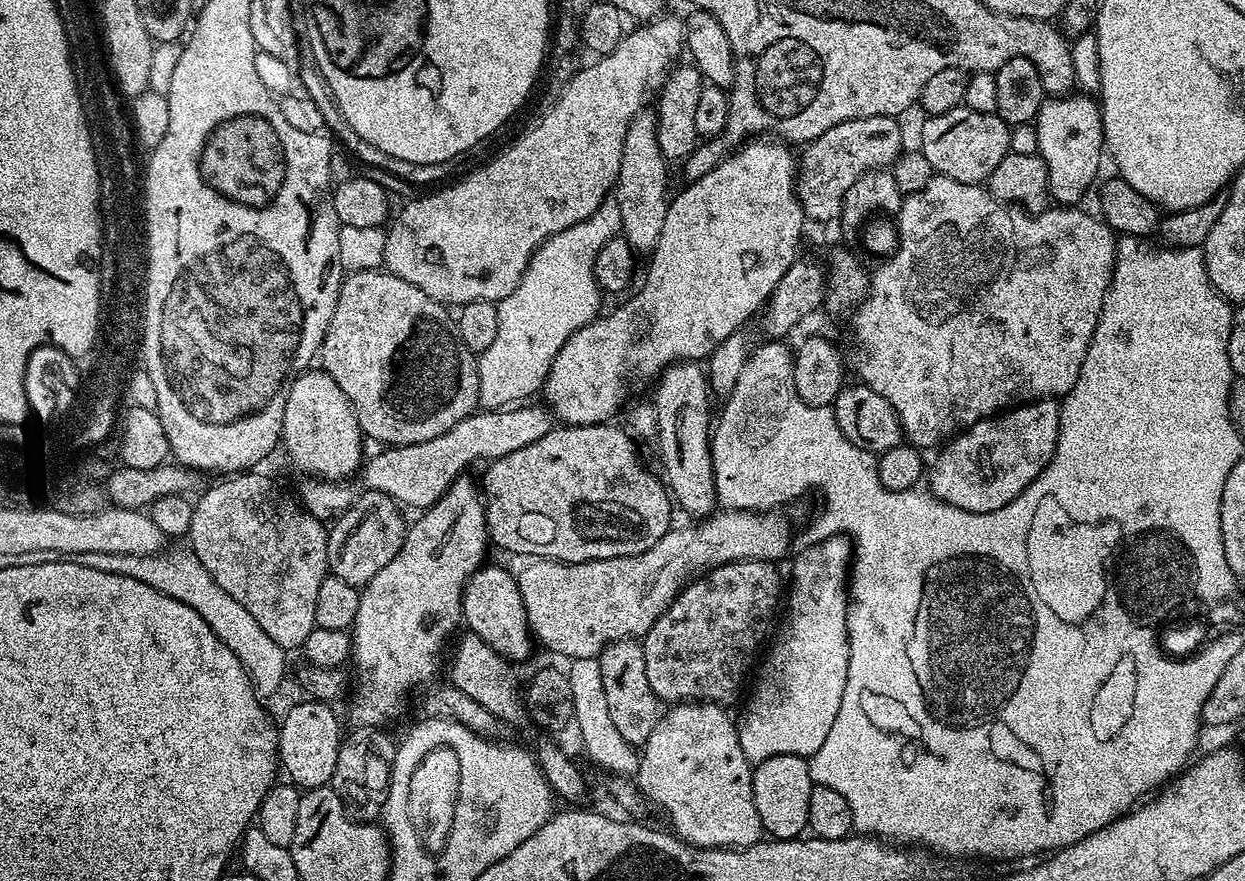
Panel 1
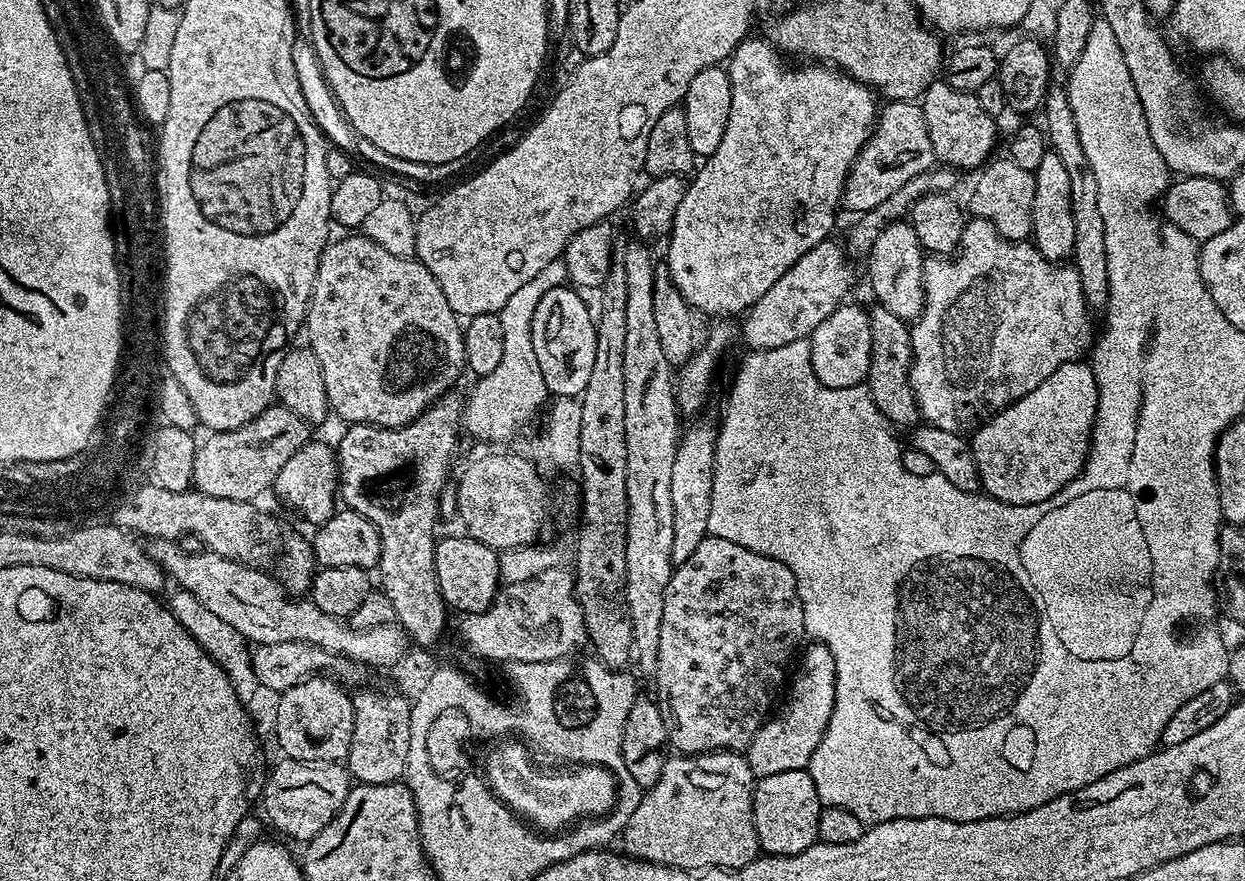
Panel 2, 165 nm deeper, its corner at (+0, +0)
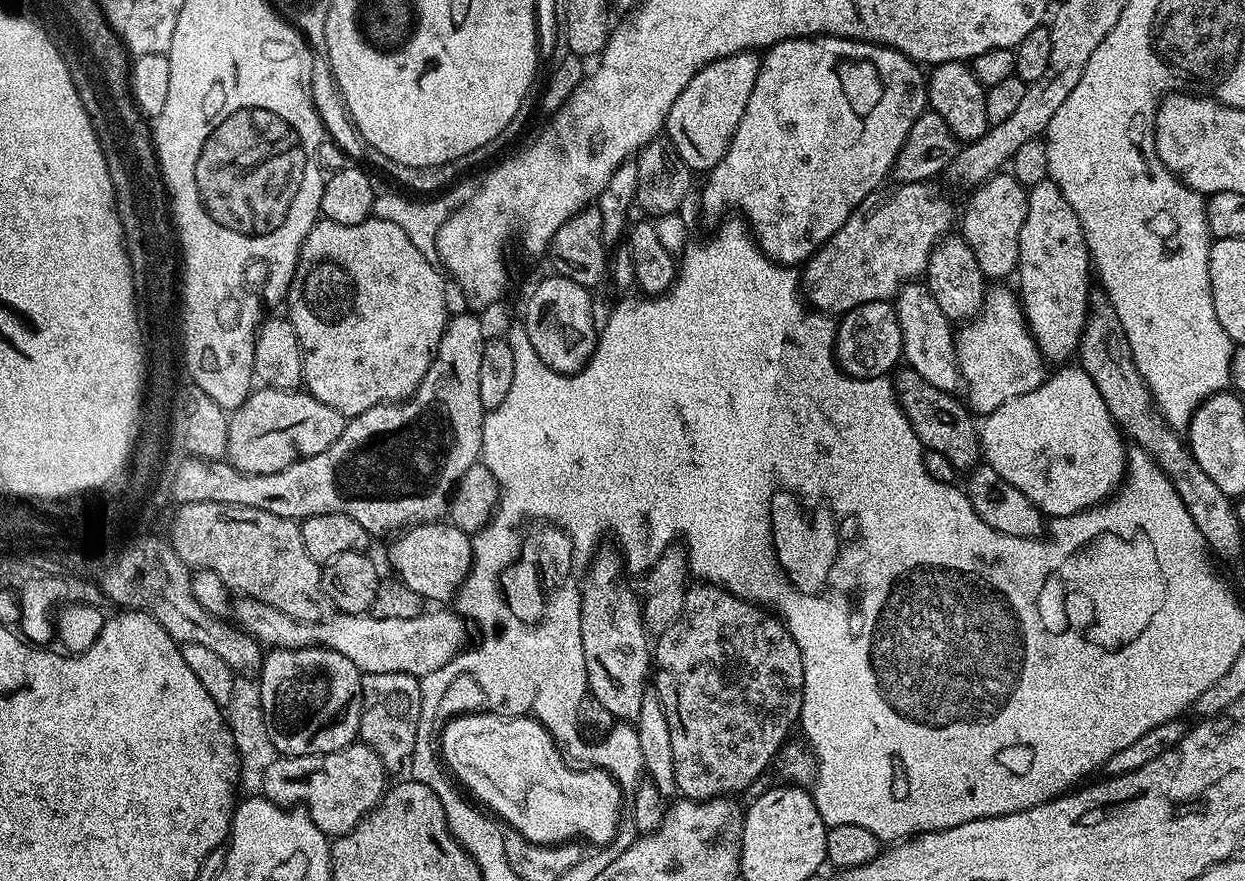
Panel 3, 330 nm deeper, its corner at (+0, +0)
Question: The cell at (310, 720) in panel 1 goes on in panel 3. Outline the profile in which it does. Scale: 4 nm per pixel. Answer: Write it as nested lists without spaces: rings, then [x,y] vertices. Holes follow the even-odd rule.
[[[323,646],[272,648],[263,657],[258,685],[266,726],[277,753],[285,756],[317,756],[342,750],[360,731],[364,676],[346,654]]]

